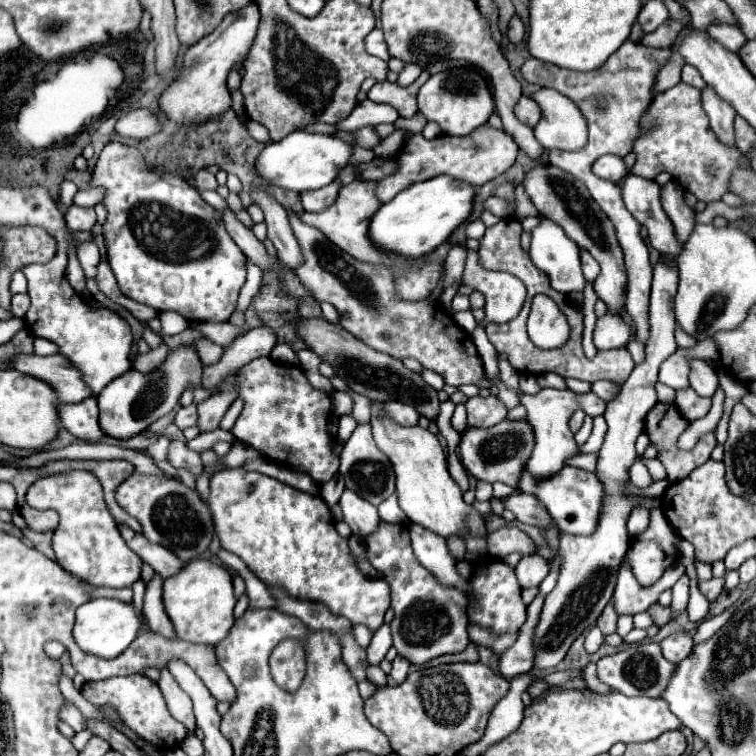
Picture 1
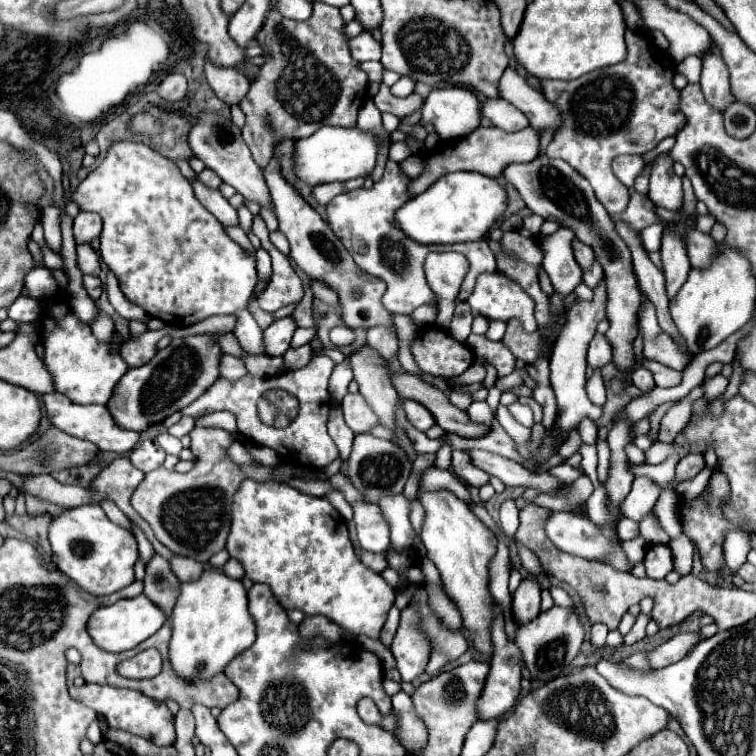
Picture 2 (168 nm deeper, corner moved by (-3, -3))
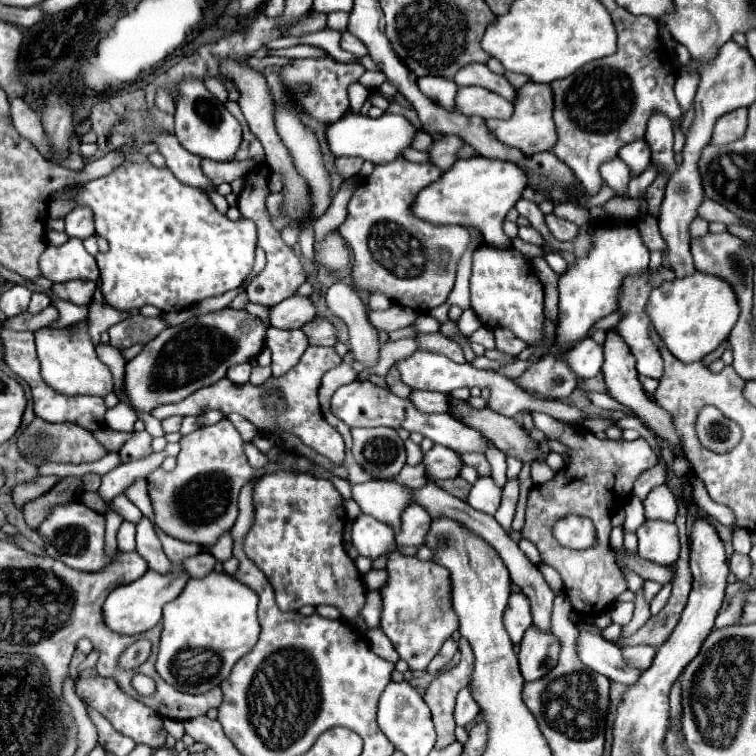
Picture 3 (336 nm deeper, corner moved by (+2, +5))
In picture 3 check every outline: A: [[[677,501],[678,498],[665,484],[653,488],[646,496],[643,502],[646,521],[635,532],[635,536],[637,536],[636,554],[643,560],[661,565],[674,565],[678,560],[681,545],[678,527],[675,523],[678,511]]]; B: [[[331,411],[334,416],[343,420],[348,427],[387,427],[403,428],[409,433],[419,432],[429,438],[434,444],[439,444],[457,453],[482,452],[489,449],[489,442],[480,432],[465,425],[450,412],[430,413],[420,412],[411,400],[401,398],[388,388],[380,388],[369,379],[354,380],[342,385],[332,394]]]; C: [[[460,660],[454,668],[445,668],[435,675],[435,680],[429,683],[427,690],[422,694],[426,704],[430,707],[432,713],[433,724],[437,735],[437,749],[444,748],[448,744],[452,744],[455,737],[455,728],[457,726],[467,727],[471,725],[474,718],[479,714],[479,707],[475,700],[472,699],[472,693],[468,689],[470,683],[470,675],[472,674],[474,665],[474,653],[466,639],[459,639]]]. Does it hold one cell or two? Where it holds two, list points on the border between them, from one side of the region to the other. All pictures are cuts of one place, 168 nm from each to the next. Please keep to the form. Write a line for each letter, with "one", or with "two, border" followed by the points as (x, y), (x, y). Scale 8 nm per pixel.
A: two, border (646, 519), (660, 519), (674, 521)
B: one
C: two, border (466, 688), (464, 687), (454, 700), (453, 720), (457, 725)

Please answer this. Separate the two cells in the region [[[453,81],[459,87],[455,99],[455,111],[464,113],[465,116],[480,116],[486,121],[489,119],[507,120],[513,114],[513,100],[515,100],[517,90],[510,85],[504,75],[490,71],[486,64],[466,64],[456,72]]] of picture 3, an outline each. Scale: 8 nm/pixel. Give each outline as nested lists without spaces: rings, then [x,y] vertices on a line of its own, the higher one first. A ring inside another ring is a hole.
[[[471,63],[466,64],[456,72],[453,81],[458,87],[480,86],[491,90],[506,100],[513,102],[517,90],[515,90],[504,75],[496,74],[489,70],[486,64]]]
[[[480,86],[459,87],[455,111],[465,116],[480,116],[484,120],[507,120],[513,114],[513,102]]]

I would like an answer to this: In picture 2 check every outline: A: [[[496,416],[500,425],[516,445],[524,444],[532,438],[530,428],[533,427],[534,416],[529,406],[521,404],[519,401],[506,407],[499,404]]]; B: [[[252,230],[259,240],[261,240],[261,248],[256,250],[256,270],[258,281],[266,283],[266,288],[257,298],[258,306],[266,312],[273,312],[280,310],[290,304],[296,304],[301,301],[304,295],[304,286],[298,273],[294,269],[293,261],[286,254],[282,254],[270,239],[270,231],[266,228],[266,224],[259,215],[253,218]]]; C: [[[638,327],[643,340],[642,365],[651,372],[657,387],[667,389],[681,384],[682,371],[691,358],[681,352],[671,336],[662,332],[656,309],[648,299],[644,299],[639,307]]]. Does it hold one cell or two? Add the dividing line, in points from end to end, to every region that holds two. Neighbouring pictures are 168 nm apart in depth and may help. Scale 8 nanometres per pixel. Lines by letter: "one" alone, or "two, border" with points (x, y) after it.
A: two, border (506, 406), (509, 413), (518, 422), (529, 428)
B: two, border (261, 247), (269, 254), (271, 261), (271, 274), (267, 283)
C: two, border (644, 359), (659, 361), (681, 371)

